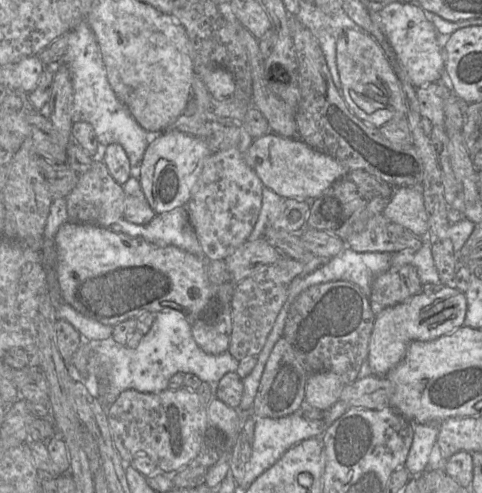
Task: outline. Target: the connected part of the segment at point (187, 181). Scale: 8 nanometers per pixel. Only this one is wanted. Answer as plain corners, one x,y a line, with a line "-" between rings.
174,130
153,134
141,162
138,180
147,202
156,215
187,205
205,160
211,154
207,144
200,138

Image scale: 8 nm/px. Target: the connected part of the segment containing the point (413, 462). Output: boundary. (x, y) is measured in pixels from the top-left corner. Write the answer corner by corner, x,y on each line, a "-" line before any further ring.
414,423
413,441
404,464
411,477
428,469
429,455
437,440
439,424

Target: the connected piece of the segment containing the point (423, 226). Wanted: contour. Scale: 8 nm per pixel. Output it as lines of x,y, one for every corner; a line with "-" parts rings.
422,186
396,188
383,215
415,236
422,237
428,230

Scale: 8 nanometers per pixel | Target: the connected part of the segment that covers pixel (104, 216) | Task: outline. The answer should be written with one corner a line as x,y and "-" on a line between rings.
99,153
99,157
94,157
93,163
87,171
77,174
79,175
78,182
66,197
67,213
71,221
108,228
123,218
123,186
110,175
102,161
102,153

